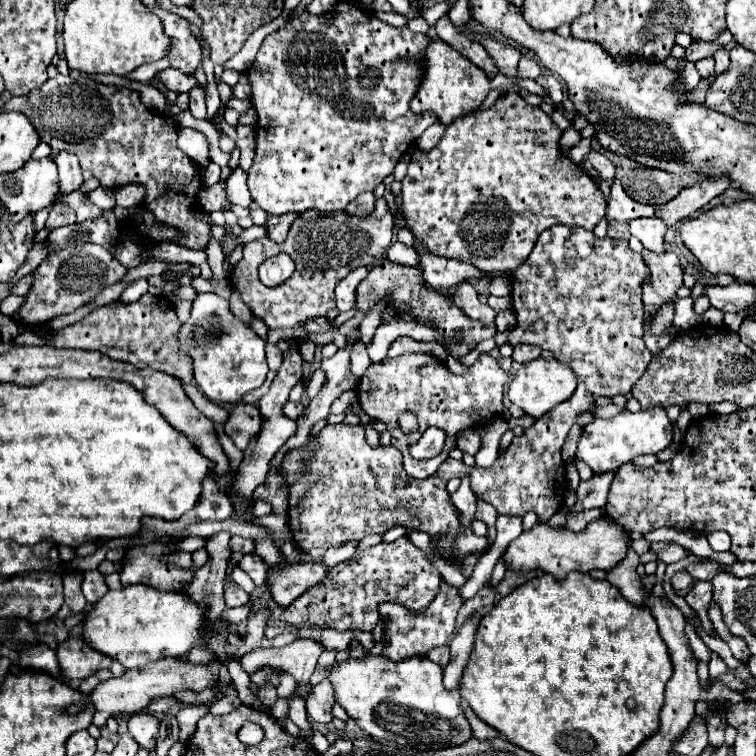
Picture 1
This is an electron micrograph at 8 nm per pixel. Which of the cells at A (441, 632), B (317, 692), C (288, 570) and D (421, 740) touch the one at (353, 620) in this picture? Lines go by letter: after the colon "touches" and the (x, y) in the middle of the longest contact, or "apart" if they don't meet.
A: touches (409, 607)
B: apart
C: touches (307, 590)
D: apart

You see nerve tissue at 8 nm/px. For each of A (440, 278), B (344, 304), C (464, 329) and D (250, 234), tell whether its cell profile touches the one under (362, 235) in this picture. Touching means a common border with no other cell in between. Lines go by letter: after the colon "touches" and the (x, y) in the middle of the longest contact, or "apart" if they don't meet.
A: apart
B: touches (344, 277)
C: touches (376, 262)
D: touches (256, 239)

